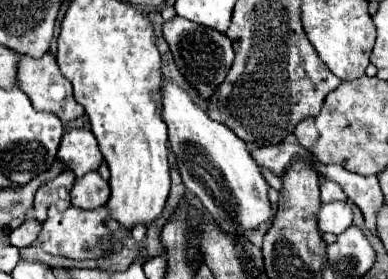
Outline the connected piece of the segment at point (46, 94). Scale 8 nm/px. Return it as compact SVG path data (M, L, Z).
M45 52L41 58L31 58L31 56L19 56L19 64L17 64L17 86L29 96L33 108L41 110L41 112L51 112L55 114L63 124L67 124L69 120L75 120L79 116L83 116L83 106L75 102L73 98L73 90L71 90L71 82L59 72L57 66L57 58L51 52Z

